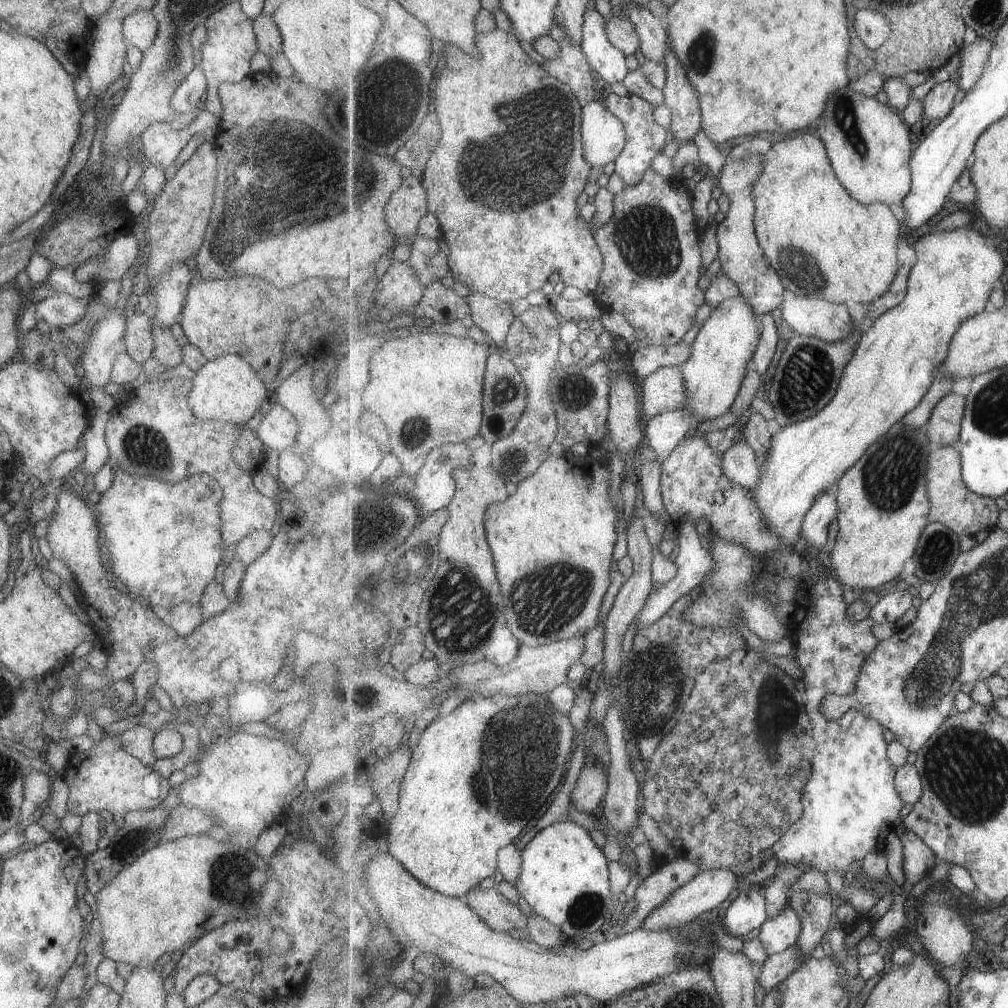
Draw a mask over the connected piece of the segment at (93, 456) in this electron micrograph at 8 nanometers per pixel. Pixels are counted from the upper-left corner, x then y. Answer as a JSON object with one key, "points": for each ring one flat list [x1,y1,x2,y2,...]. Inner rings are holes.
{"points":[[94,407,89,416,87,430,82,435,85,460,80,469,87,474,94,475,108,460,108,450,104,442,104,425,109,418,110,411]]}

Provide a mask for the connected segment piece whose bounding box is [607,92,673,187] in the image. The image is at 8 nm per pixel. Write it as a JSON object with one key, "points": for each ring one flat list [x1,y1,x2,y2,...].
{"points":[[629,92,628,95,619,97,617,94,612,93,607,102,609,102,609,105,607,105,608,110,624,123,628,136,623,153,614,163,614,172,623,180,625,187,637,186,643,181,645,172,652,169,653,158,662,153,663,147,673,137,665,126,655,122,655,106,647,102,647,100,639,98,637,94]]}

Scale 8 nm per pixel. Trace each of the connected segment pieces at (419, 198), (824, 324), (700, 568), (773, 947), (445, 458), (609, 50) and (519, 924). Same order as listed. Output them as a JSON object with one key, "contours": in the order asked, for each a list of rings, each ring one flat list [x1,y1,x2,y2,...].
{"contours":[[[412,174,391,194,385,212,397,241,412,242,419,236,421,220,430,213,428,196,422,178]],[[796,296,782,303,782,317,795,334,839,342,853,334,849,308,815,296]],[[688,517,686,521,682,523,680,527,680,537,677,541,679,544,676,549,678,554,674,560,678,568,678,573,672,580,661,585,656,591,650,594,646,606,635,616,635,621,633,620,633,622,631,622,635,624,635,635,639,634,643,628,647,628,647,626,659,622,659,620,667,614,667,610,671,610,671,608,677,604,677,600,681,600,685,594,689,594,691,590,695,590,709,574,713,574,717,562,713,560,711,551,703,546,703,542,701,542,701,538,699,538,699,534,697,534,695,523,696,521,693,520,693,518]],[[788,906,779,916,768,918,760,927,759,938,771,956,794,946,801,936,801,930,803,926,799,914]],[[445,444,437,450,433,450,423,466,423,470,419,472,419,478,417,478,417,488,415,488,415,494,417,494,417,502,421,504,423,512,435,512,439,508,445,508,449,506,449,502,455,498,457,492,457,486,455,478,453,478,453,472,459,467,469,469,473,465,473,461,470,459,472,452,467,449,467,444]],[[590,7,585,14,583,26,582,50,592,67,609,84,622,82,629,75,627,58,625,54,616,48,607,31,607,20,601,12]],[[496,886,489,890,473,888,465,899,493,930,508,933,521,929,527,932,530,918,526,918,518,904,510,902]]]}

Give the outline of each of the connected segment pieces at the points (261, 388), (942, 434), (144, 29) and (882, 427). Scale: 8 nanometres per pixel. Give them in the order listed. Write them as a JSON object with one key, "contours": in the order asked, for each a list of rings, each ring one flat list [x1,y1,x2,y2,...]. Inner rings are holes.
{"contours":[[[223,355,205,361,203,366,191,375,192,387,188,394,191,412,204,421,246,425,251,418,258,417,259,406,269,393,270,386,261,382,256,372,239,355]],[[949,394,933,410,926,427,930,442,937,446,956,446,961,437,962,423,966,410,966,398,961,394]],[[149,10,135,11,122,22,122,35,127,45,133,45,141,52,152,46,157,30,153,13]],[[971,225,949,232,935,228,923,235,915,243,914,249,918,261,909,276,906,298,887,313,877,315,872,327,864,332,852,362,849,362,849,370,845,370,837,398,833,398,833,402,821,410,821,414,789,424,773,435,771,450,761,468,759,486,757,490,749,490,764,516,765,526,777,534,783,546,789,550,794,550,797,539,802,536,805,518,817,496,837,485,845,472,863,458,863,452,879,438,879,434,883,436,887,430,891,430,891,426,895,426,921,404,949,356,957,330,969,318,984,312,991,292,999,287,997,280,1005,274,1005,260,1001,252,993,249,989,235,977,232]]]}

